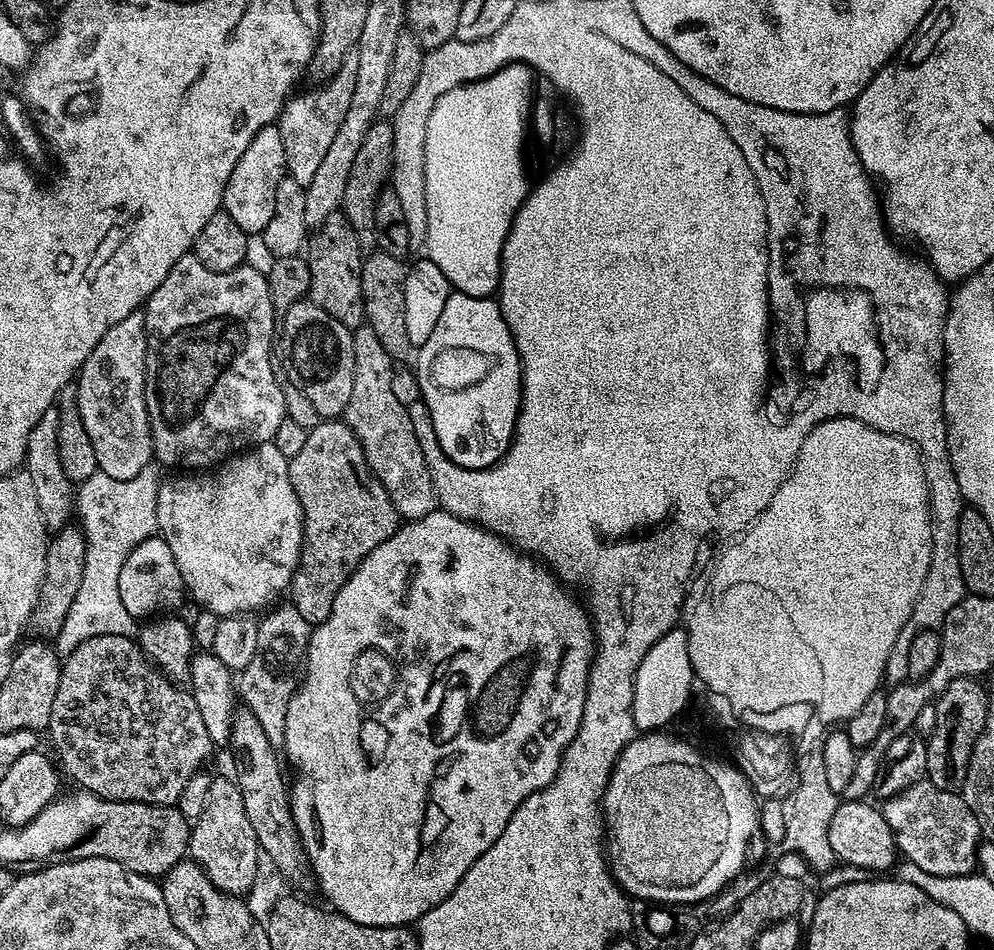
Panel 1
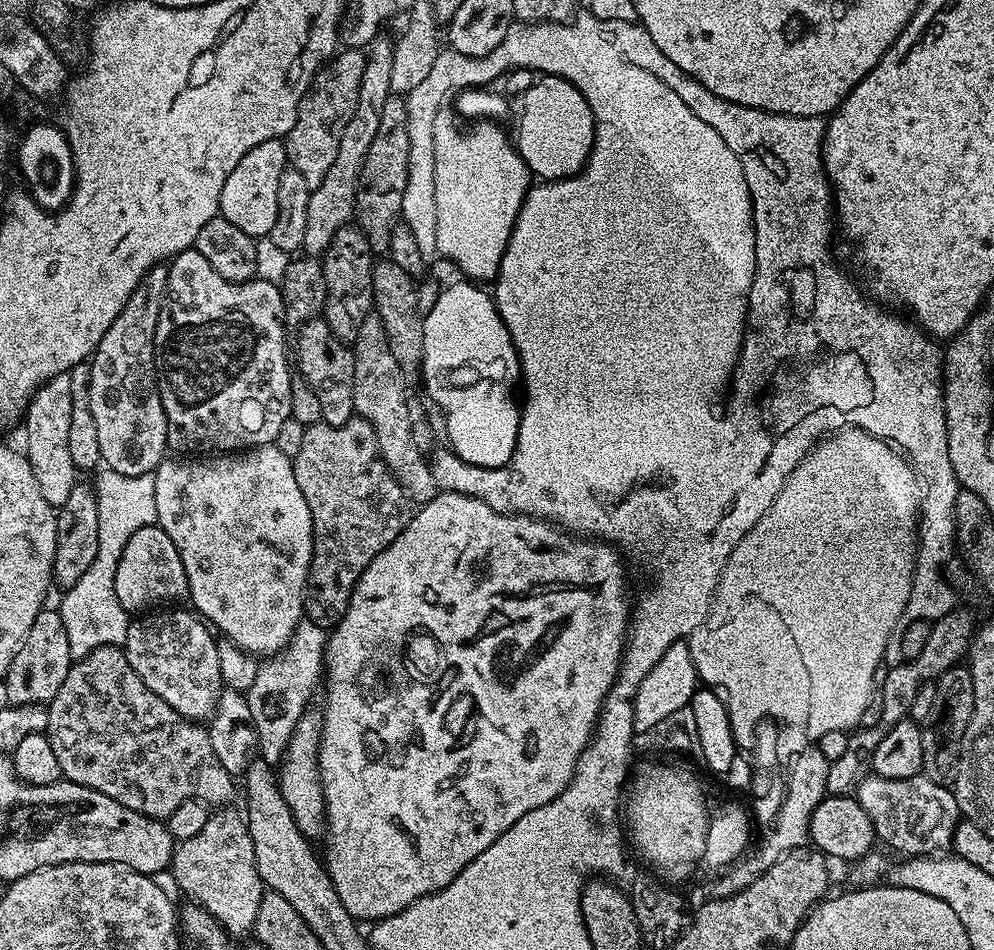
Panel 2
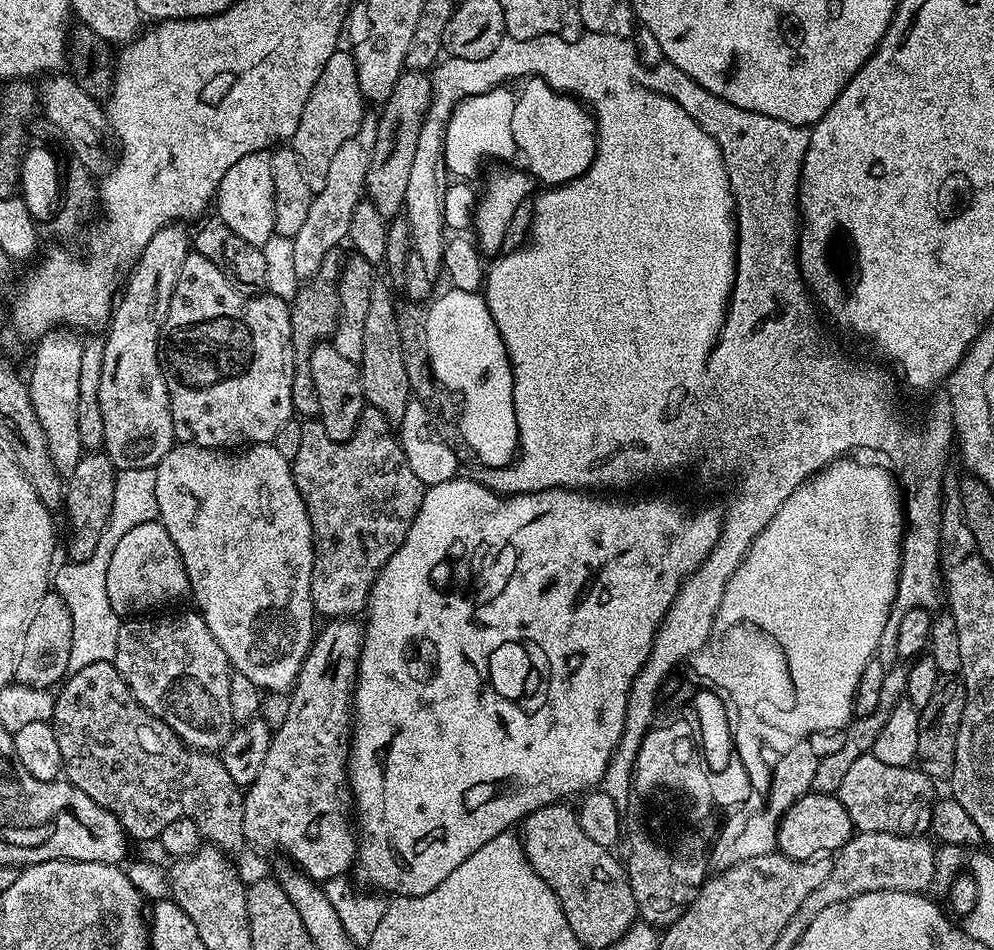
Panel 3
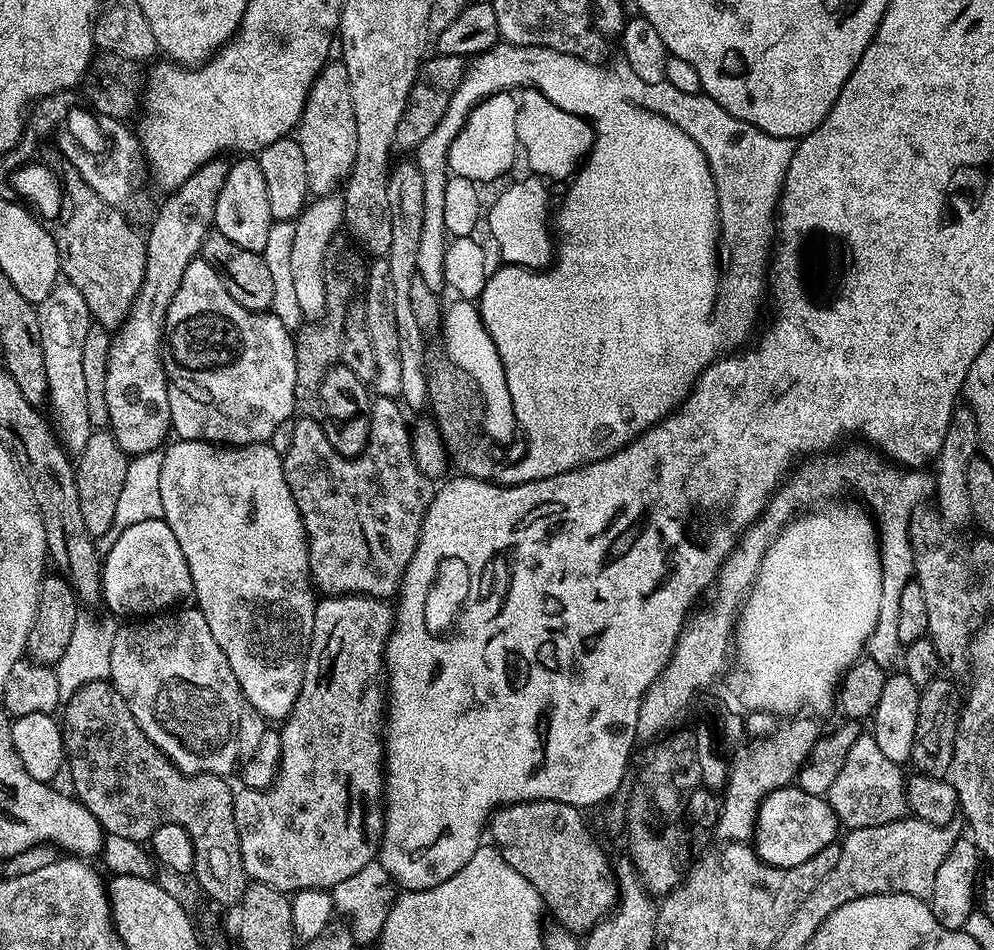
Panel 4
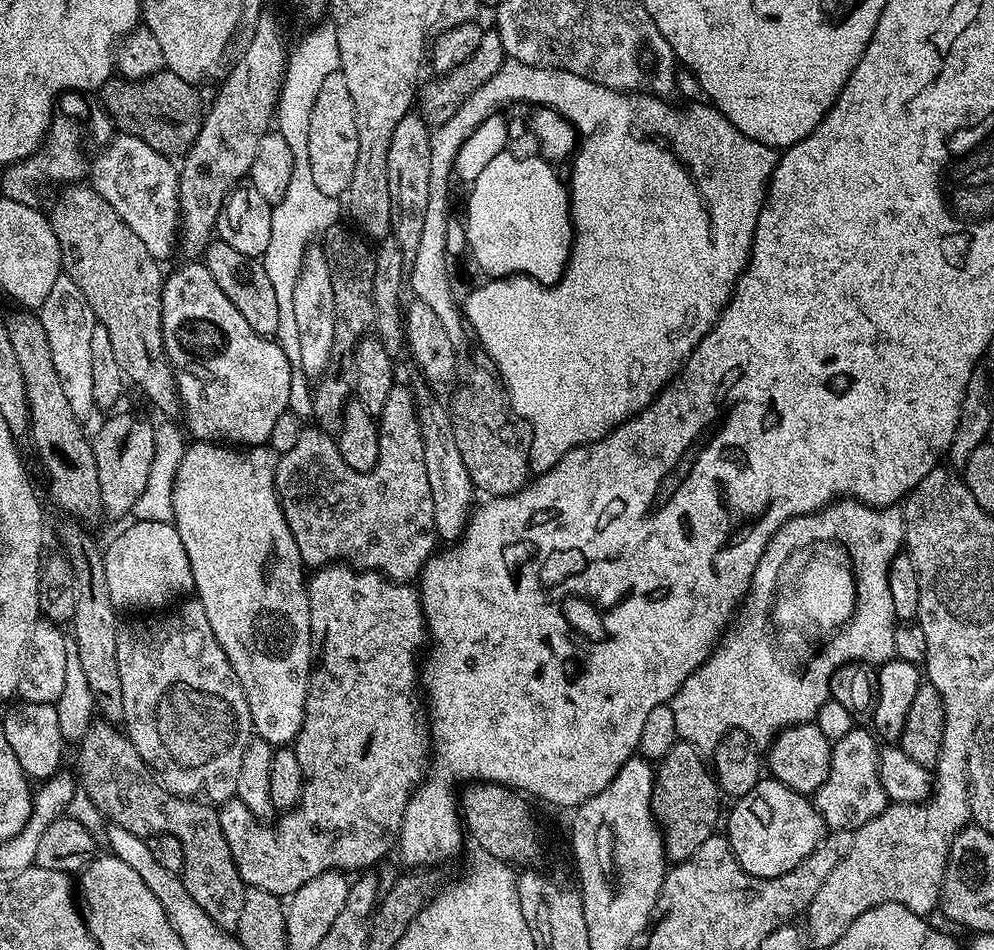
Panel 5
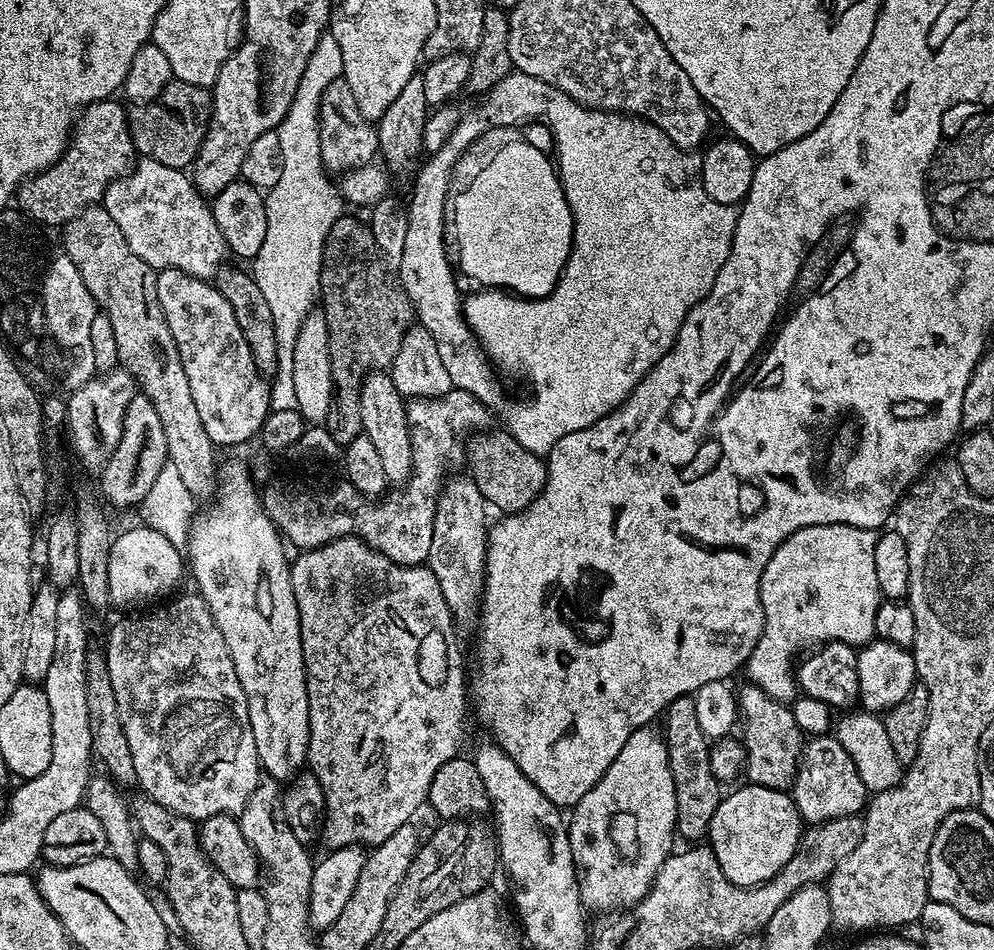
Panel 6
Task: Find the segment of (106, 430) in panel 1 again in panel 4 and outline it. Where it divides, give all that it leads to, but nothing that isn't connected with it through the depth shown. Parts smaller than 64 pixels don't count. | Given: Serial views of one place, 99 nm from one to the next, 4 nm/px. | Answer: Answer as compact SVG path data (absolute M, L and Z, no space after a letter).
M217 158L194 170L194 174L190 174L190 178L182 182L182 186L178 186L163 197L164 205L161 208L157 207L151 217L152 229L146 232L146 278L142 278L142 290L138 290L138 298L132 303L127 319L112 336L110 358L106 366L106 404L110 409L108 428L118 446L122 446L122 450L130 458L157 451L165 443L164 438L167 435L169 437L172 419L168 377L164 375L162 359L164 323L166 314L170 310L170 302L174 302L174 294L178 294L178 286L182 286L182 274L186 274L186 266L190 266L190 262L199 257L202 242L209 232L213 231L218 194L226 182L228 165L227 159Z

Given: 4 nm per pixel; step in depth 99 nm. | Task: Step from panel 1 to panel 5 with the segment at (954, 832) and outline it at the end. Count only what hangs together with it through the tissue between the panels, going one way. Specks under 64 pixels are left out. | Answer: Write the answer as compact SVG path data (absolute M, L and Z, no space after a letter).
M852 726L848 733L832 745L830 774L814 794L816 809L829 829L837 832L855 832L866 826L870 818L878 818L890 801L880 777L880 748L875 735L867 727Z

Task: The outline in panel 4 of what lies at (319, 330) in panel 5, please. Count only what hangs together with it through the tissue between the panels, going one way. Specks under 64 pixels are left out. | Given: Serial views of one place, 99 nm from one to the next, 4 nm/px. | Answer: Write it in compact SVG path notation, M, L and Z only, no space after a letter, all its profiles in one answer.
M340 194L315 197L294 220L294 247L290 253L290 267L294 294L298 297L298 310L305 321L319 321L326 310L326 246L330 246L343 223L344 197Z

